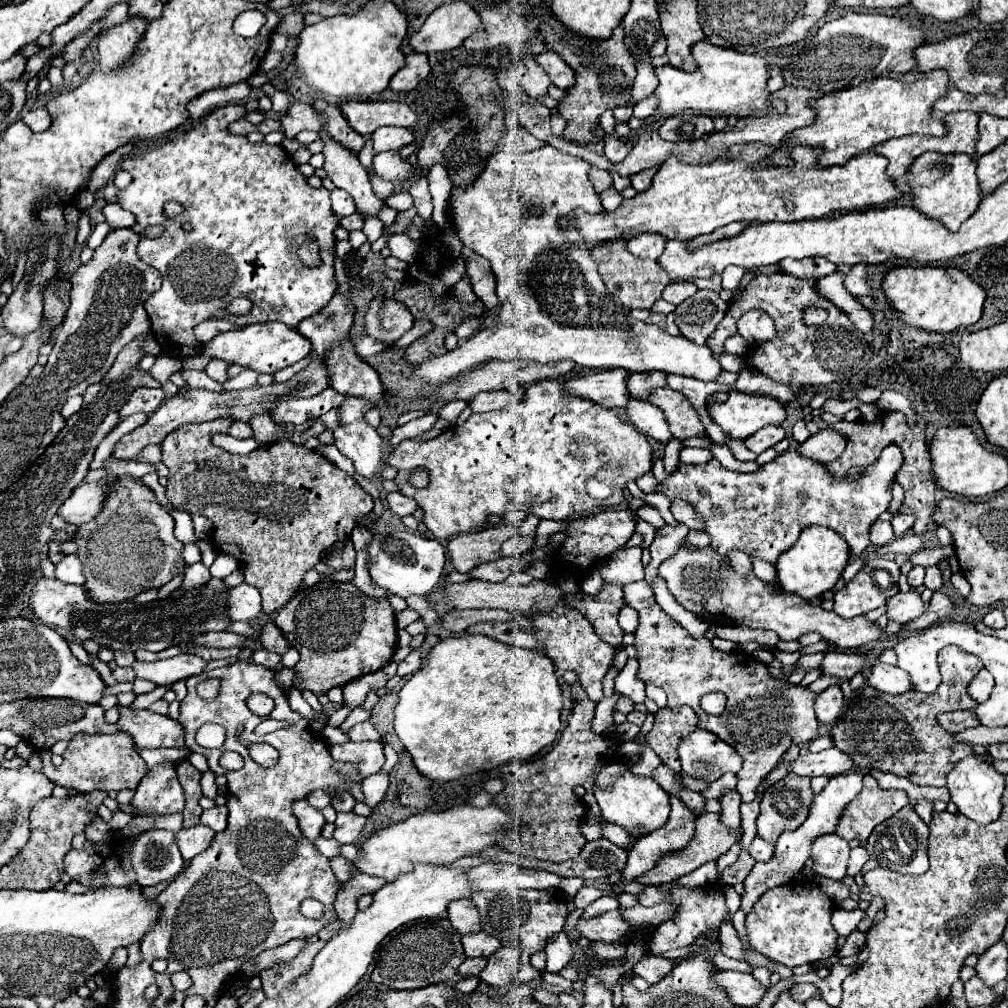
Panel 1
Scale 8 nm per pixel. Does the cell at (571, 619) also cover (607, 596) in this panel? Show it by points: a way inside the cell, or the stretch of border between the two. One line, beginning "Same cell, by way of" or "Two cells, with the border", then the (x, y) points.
Two cells, with the border (564, 597), (564, 603), (572, 608), (576, 608), (581, 613), (581, 616), (591, 623), (595, 634), (603, 642), (613, 645), (617, 650)

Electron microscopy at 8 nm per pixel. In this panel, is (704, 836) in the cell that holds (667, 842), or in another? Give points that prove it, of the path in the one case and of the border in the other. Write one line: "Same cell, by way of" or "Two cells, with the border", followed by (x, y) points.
Two cells, with the border (654, 867), (665, 856), (670, 856), (684, 850), (689, 845), (689, 842), (693, 841), (697, 815)

